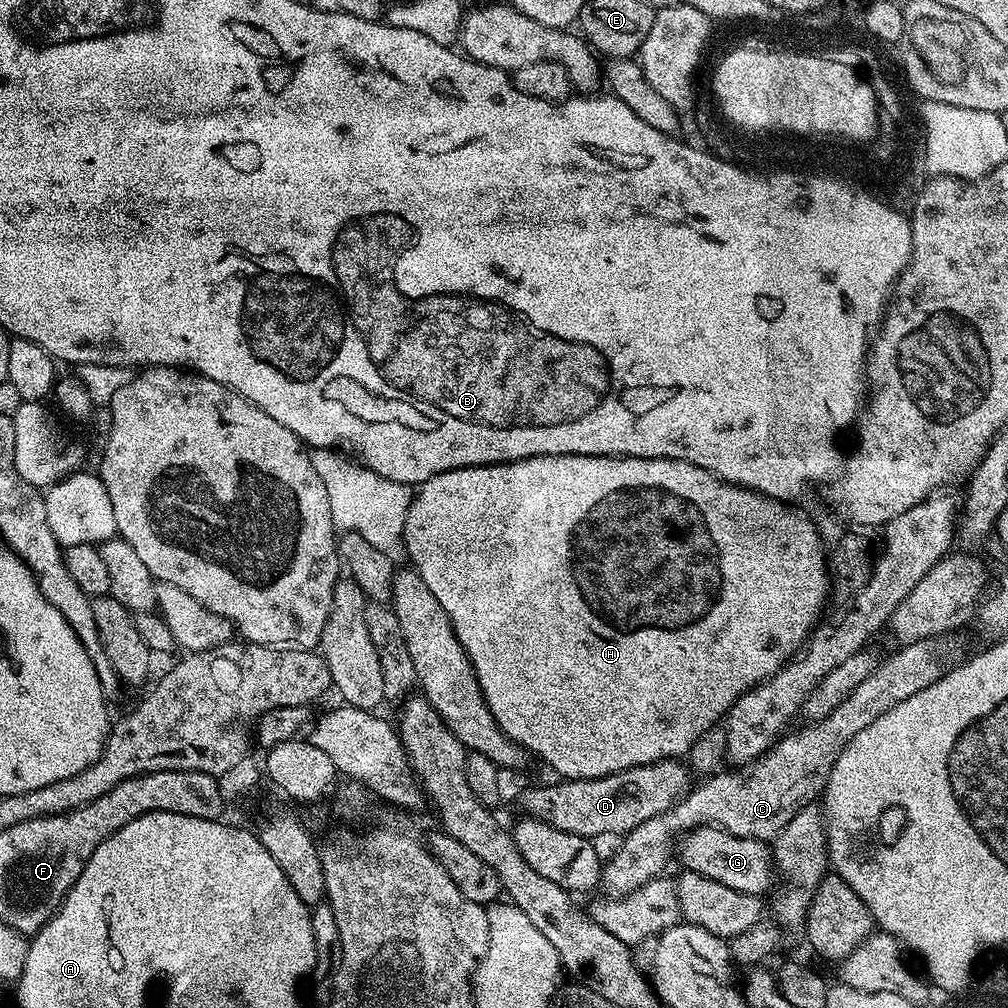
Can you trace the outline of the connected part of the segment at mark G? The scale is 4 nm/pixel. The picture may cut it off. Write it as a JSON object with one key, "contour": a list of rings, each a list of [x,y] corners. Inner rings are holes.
{"contour":[[[701,824],[699,828],[683,833],[680,842],[680,860],[689,872],[714,878],[714,882],[722,882],[722,886],[730,886],[730,890],[738,890],[751,896],[763,897],[764,891],[772,884],[772,849],[765,841],[742,838],[730,834],[724,828]]]}

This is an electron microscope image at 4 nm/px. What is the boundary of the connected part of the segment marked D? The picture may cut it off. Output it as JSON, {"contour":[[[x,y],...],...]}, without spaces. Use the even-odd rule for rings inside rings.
{"contour":[[[659,760],[656,764],[643,764],[634,766],[630,770],[615,772],[602,778],[593,780],[565,780],[561,779],[560,784],[544,784],[541,788],[532,788],[524,797],[521,798],[520,804],[528,808],[529,817],[541,820],[544,824],[554,826],[554,830],[562,830],[566,834],[578,834],[589,838],[596,836],[616,836],[623,838],[627,836],[630,830],[642,826],[646,818],[654,818],[666,810],[670,810],[684,799],[690,791],[690,769],[687,763],[675,760]]]}

